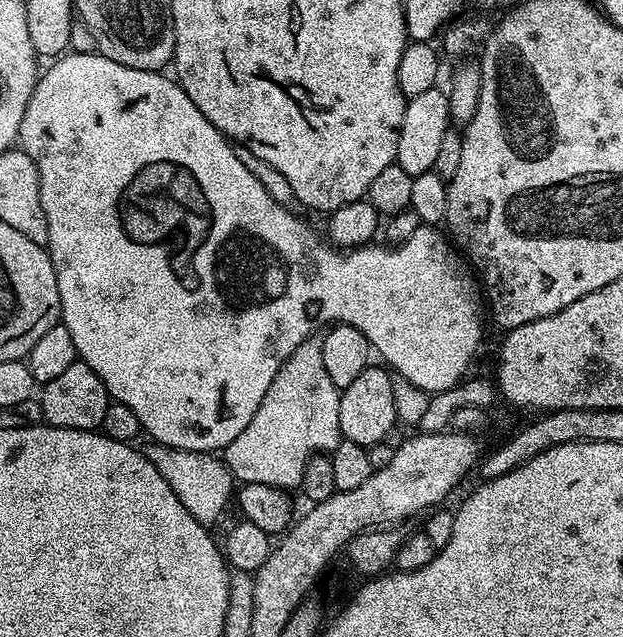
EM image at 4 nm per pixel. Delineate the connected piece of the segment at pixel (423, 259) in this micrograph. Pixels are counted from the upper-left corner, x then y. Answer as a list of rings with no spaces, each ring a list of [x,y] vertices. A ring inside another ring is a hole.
[[[70,51],[68,54],[54,59],[50,64],[53,65],[46,72],[44,69],[38,75],[37,85],[31,94],[31,100],[27,102],[27,110],[23,114],[23,122],[19,126],[19,147],[22,152],[26,152],[29,155],[31,162],[35,162],[35,166],[39,170],[39,190],[41,191],[41,201],[43,202],[43,214],[47,214],[47,230],[49,231],[47,251],[49,257],[53,259],[55,278],[59,282],[59,298],[61,299],[60,323],[65,324],[67,331],[71,333],[71,339],[75,342],[75,350],[77,351],[80,363],[91,366],[91,370],[95,370],[95,374],[99,374],[103,386],[116,403],[129,407],[135,413],[135,418],[139,418],[141,423],[142,433],[146,437],[149,435],[148,439],[150,441],[183,451],[220,453],[228,444],[235,442],[235,438],[239,438],[239,434],[243,434],[243,430],[247,430],[247,422],[251,422],[251,418],[255,418],[255,410],[259,410],[259,402],[263,402],[263,396],[267,394],[267,386],[271,386],[271,382],[275,382],[275,374],[279,374],[279,370],[285,365],[286,358],[291,354],[295,354],[297,347],[303,341],[310,339],[316,333],[313,331],[320,324],[325,324],[324,326],[332,324],[350,324],[355,326],[355,330],[359,330],[359,334],[363,334],[363,338],[367,338],[370,349],[376,355],[378,352],[386,360],[384,363],[394,373],[401,375],[407,382],[413,383],[415,387],[421,388],[425,393],[434,394],[447,391],[449,388],[453,388],[462,382],[463,377],[466,375],[464,372],[468,370],[469,363],[472,362],[473,355],[476,354],[477,347],[481,344],[481,308],[483,312],[483,296],[479,291],[478,281],[475,279],[470,265],[454,251],[450,241],[444,235],[441,237],[437,233],[438,229],[436,227],[423,226],[419,230],[415,230],[415,234],[411,234],[411,238],[407,238],[404,244],[396,246],[380,248],[377,242],[370,242],[360,248],[338,250],[322,233],[321,237],[319,233],[312,232],[300,220],[302,217],[298,213],[279,206],[279,202],[275,202],[275,198],[271,198],[271,194],[267,194],[267,190],[260,184],[259,178],[255,178],[255,174],[251,174],[251,170],[247,170],[247,166],[243,166],[243,162],[239,162],[237,148],[230,143],[219,129],[211,126],[211,122],[207,122],[207,118],[203,118],[199,106],[195,106],[195,102],[191,102],[191,98],[187,98],[187,94],[181,89],[181,85],[177,83],[176,79],[169,77],[168,80],[165,74],[161,72],[135,70],[131,66],[123,66],[119,62],[115,62],[111,58],[107,58],[97,52],[75,53]]]

